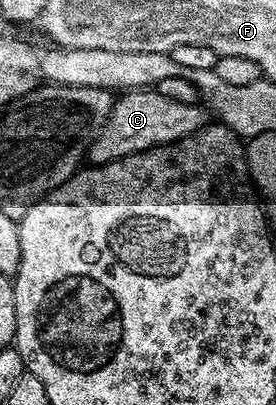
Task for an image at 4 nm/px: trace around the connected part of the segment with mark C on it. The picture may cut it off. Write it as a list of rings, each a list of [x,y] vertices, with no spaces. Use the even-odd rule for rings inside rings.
[[[154,88],[123,93],[110,109],[110,116],[98,137],[91,142],[89,161],[94,164],[116,162],[129,154],[140,154],[143,150],[153,150],[155,146],[164,146],[178,142],[181,138],[188,138],[202,129],[202,114],[204,115],[204,110],[201,105],[168,101]]]

